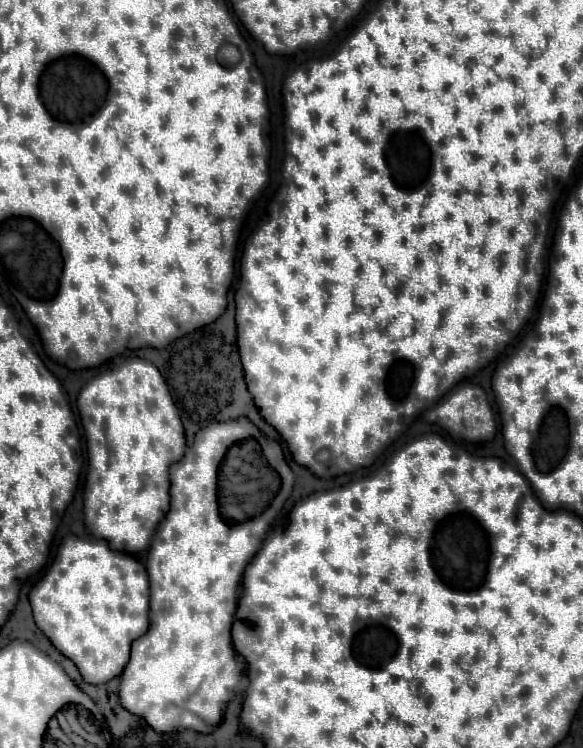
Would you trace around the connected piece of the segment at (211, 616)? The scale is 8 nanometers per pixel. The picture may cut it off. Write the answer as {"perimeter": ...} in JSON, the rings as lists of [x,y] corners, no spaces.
{"perimeter":[[[246,418],[214,422],[202,428],[184,458],[170,466],[170,510],[158,524],[146,558],[150,580],[150,628],[132,642],[130,660],[120,676],[118,688],[122,708],[146,720],[156,732],[210,732],[212,726],[218,726],[224,706],[244,674],[244,664],[232,650],[230,638],[240,596],[240,578],[248,560],[260,548],[270,518],[280,513],[294,486],[294,474],[286,460],[272,458],[272,468],[279,474],[278,482],[281,480],[282,484],[279,494],[272,492],[270,500],[273,501],[262,510],[262,516],[236,526],[228,526],[218,516],[218,464],[232,444],[248,438],[260,444],[262,438],[270,440]]]}

